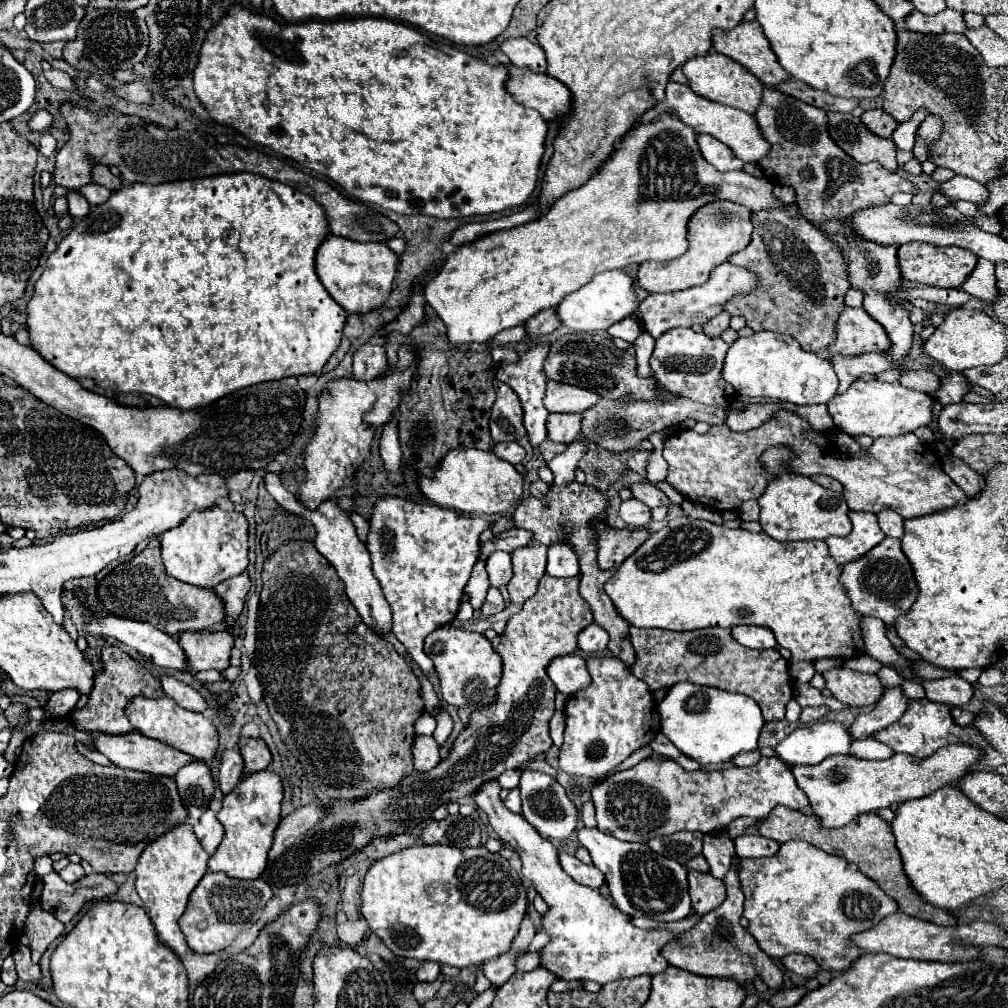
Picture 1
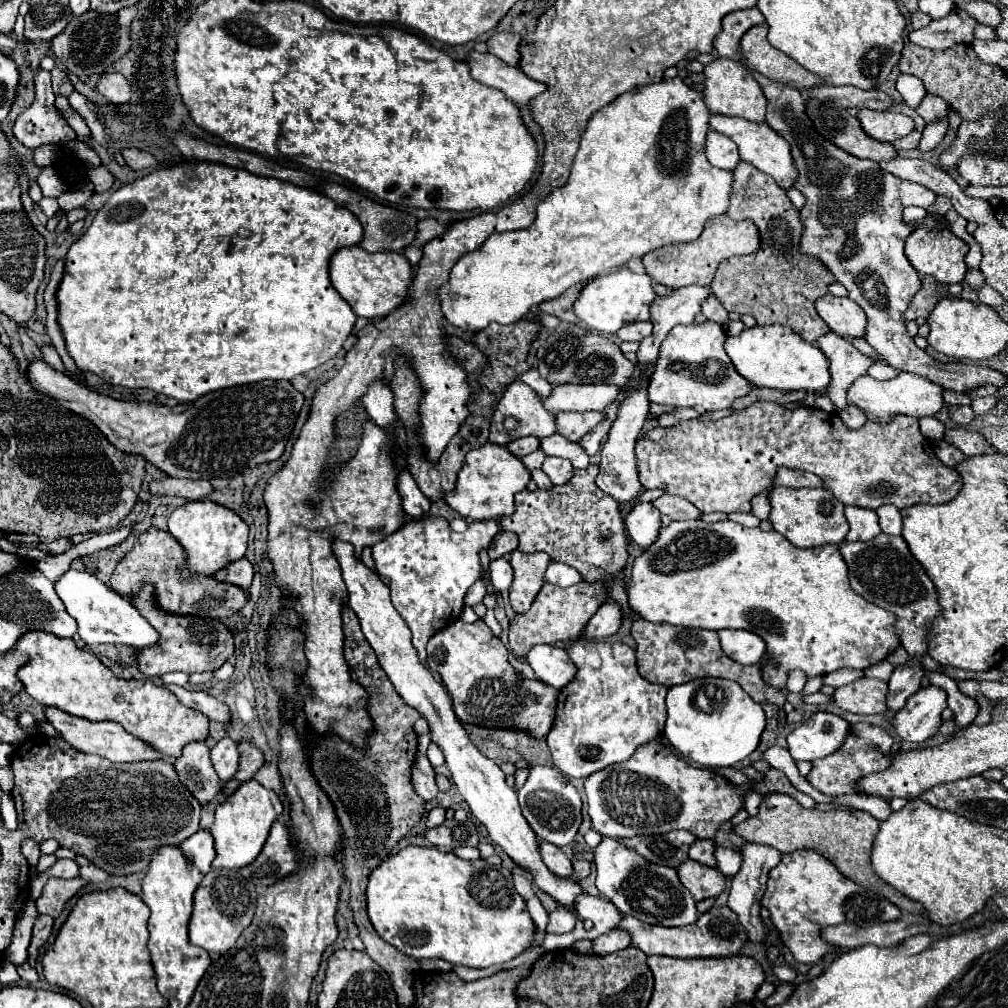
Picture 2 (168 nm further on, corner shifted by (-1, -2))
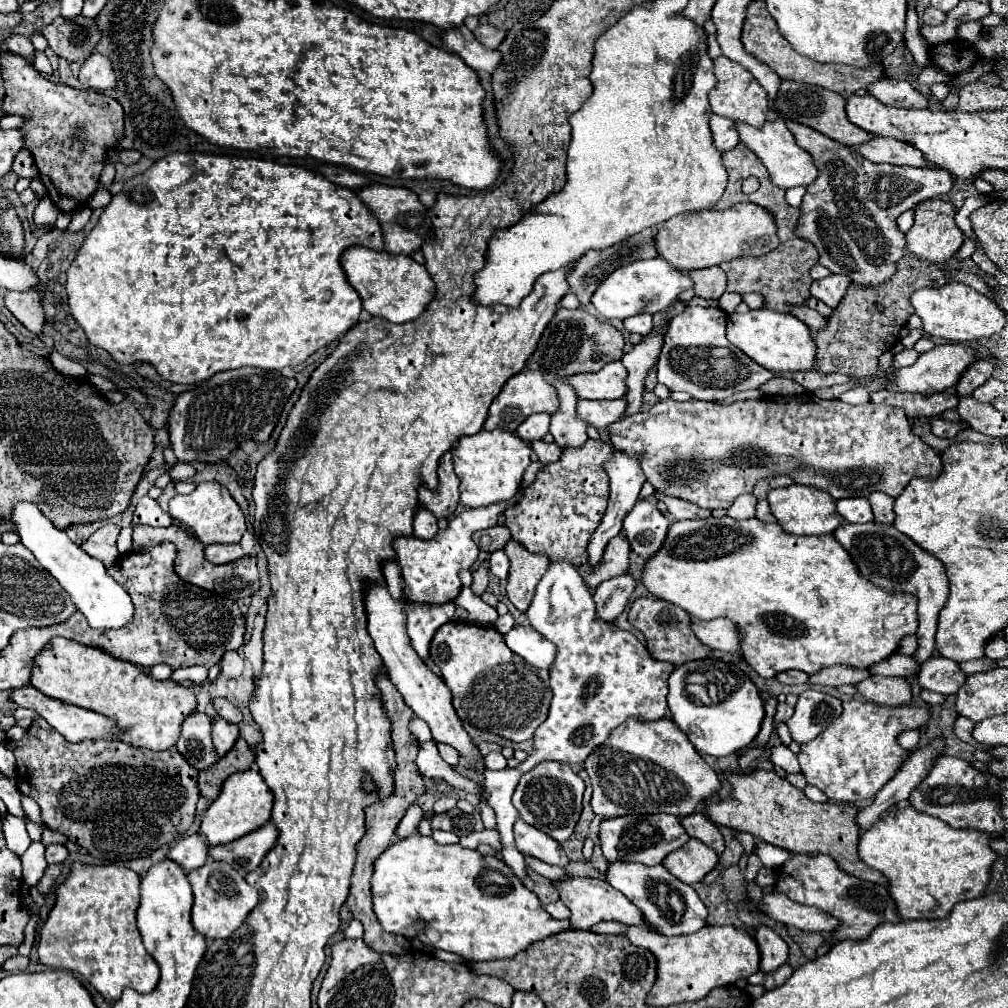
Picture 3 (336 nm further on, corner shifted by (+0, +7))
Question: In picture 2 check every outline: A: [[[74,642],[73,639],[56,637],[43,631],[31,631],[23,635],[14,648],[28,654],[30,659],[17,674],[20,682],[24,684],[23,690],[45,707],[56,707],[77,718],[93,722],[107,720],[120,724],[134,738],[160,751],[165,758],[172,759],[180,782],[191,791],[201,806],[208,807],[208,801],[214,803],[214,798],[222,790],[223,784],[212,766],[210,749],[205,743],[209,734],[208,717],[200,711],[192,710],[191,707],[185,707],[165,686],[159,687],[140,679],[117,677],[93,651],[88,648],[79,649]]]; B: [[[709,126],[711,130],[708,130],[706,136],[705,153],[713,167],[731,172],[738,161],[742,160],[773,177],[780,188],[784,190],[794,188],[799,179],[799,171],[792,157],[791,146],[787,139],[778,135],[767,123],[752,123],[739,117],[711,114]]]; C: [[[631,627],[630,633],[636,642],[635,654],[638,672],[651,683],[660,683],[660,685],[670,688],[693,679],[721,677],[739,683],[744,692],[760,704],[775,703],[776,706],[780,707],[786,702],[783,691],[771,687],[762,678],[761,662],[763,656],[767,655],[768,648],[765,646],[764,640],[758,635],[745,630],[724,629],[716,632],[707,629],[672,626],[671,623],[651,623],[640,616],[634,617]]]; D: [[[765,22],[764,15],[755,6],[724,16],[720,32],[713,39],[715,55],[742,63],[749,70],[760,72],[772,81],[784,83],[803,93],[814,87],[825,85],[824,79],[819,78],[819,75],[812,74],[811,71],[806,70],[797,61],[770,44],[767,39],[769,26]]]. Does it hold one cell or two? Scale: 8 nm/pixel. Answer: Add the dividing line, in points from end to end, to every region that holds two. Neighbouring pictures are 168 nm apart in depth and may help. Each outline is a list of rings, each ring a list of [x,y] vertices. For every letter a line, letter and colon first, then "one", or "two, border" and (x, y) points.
A: two, border (204, 742), (202, 740), (189, 742), (181, 750), (181, 753), (172, 760)
B: two, border (711, 130), (715, 129), (727, 136), (737, 146), (738, 156), (741, 159)
C: two, border (717, 632), (717, 639), (721, 650), (736, 662), (745, 665), (760, 663)
D: two, border (764, 24), (755, 24), (741, 37), (739, 46), (744, 64)

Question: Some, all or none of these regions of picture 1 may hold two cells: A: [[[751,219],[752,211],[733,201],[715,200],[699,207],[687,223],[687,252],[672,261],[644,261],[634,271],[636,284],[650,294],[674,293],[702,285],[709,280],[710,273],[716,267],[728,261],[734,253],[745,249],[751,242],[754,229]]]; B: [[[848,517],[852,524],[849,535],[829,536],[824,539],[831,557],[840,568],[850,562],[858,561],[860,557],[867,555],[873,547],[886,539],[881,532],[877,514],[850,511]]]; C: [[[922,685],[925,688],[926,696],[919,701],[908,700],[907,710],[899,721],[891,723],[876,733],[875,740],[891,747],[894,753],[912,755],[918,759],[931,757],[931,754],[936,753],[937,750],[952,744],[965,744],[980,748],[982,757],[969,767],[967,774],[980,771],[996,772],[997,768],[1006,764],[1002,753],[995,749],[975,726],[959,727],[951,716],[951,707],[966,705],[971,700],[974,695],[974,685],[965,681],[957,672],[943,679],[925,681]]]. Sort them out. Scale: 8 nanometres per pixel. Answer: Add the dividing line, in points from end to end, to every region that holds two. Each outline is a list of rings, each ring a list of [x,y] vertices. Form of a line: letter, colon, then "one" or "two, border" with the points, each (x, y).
A: one
B: one
C: two, border (925, 696), (933, 701), (943, 702), (950, 707)

